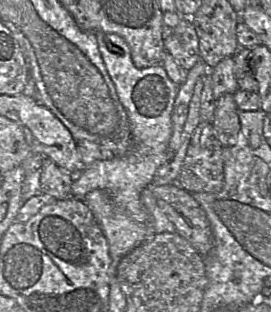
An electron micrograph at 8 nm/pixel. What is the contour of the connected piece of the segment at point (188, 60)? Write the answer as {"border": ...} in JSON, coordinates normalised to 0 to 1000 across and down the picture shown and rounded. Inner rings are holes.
{"border":[[[701,58],[668,61],[642,103],[605,128],[605,154],[686,224],[742,196],[731,115]]]}

